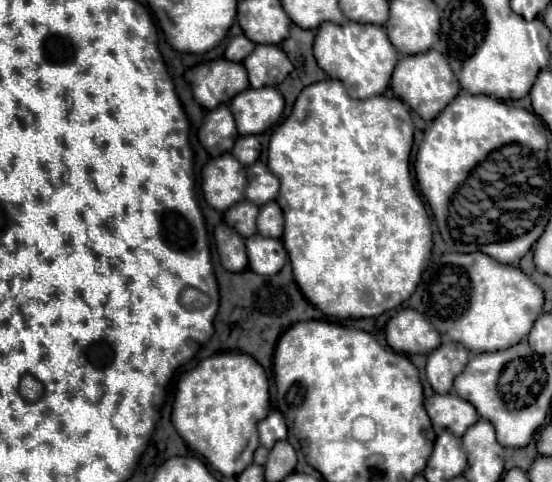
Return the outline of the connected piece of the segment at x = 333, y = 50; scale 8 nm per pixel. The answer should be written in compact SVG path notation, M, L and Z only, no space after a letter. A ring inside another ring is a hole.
M320 24L314 38L314 56L318 66L332 78L338 78L352 98L370 98L382 94L390 82L392 68L396 66L398 52L388 44L388 36L382 26L376 24Z

